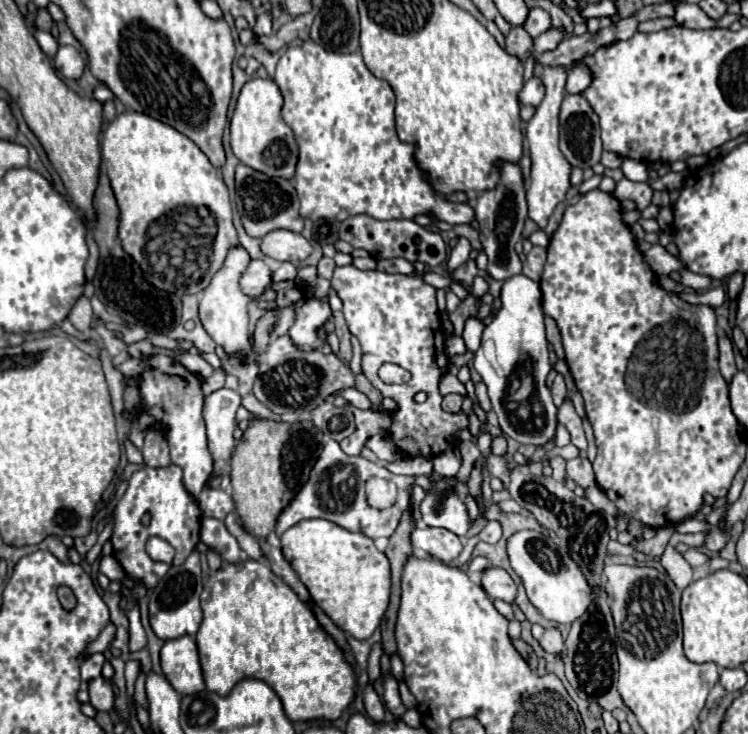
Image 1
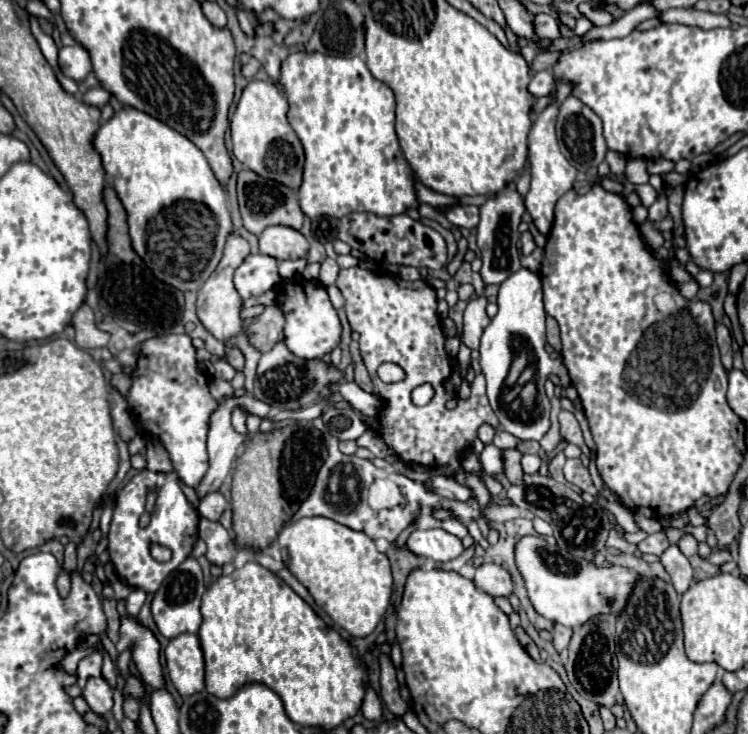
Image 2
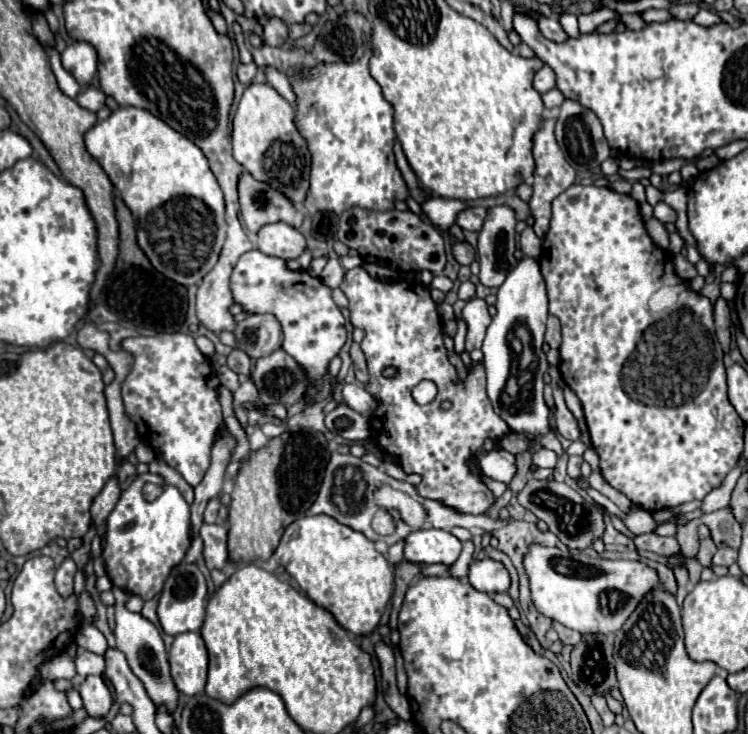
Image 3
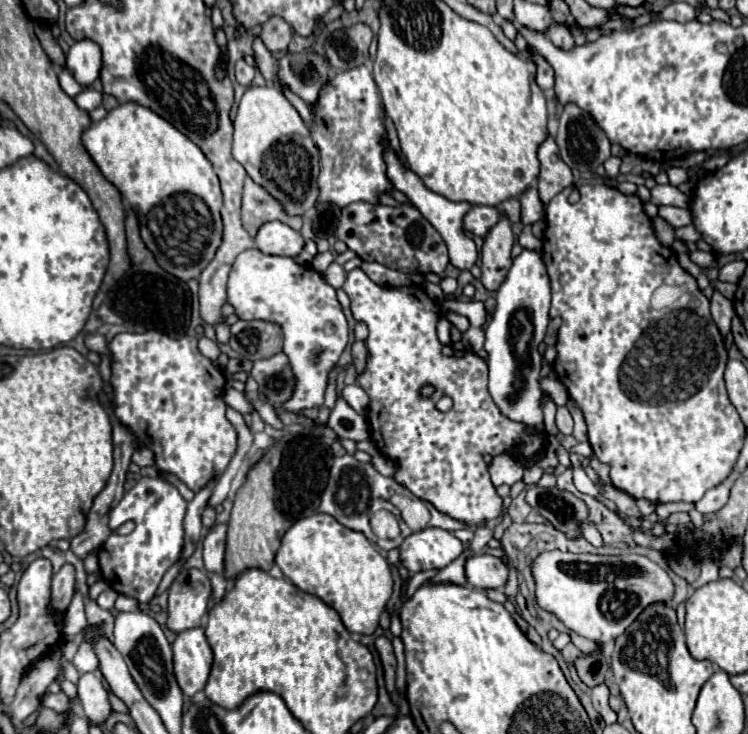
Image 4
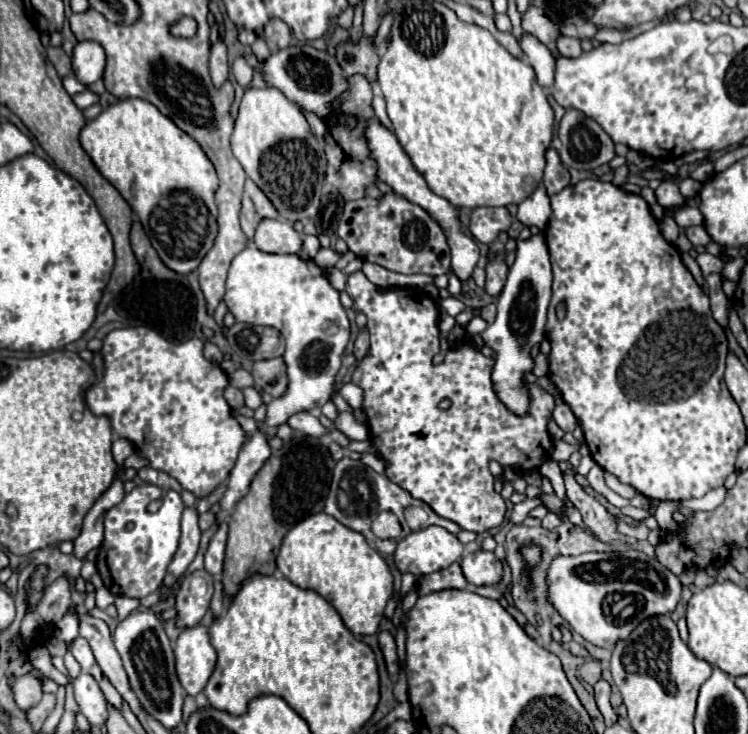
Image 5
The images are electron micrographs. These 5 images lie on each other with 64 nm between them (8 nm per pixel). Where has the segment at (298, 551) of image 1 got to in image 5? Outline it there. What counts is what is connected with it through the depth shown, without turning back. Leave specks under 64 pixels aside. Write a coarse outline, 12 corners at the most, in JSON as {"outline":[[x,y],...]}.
{"outline":[[324,512],[282,540],[278,570],[352,634],[376,634],[393,576]]}

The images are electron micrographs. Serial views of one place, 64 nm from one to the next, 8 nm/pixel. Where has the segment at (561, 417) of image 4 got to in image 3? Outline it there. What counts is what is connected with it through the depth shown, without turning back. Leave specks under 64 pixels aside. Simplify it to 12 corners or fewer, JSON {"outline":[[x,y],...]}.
{"outline":[[554,386],[556,432],[578,440],[576,418],[566,408],[562,390]]}

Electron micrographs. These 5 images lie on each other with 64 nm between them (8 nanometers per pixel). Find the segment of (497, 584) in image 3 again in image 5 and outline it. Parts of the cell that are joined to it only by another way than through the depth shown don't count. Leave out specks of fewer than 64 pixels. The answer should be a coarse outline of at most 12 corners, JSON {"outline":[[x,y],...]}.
{"outline":[[476,550],[460,566],[474,586],[494,586],[502,562],[494,552]]}

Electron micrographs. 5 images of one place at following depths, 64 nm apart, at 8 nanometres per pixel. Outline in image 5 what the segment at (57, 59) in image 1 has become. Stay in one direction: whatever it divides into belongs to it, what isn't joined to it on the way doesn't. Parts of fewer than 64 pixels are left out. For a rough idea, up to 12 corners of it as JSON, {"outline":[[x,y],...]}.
{"outline":[[80,42],[74,48],[72,70],[90,86],[104,76],[104,48]]}

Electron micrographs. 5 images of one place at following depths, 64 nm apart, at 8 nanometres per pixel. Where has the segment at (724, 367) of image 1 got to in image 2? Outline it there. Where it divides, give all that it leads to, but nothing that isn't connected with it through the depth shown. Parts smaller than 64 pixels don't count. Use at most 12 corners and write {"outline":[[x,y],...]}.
{"outline":[[722,322],[716,324],[722,364],[732,368],[732,336]]}

